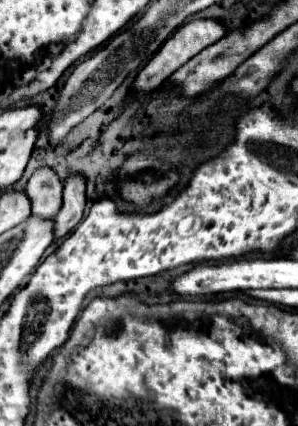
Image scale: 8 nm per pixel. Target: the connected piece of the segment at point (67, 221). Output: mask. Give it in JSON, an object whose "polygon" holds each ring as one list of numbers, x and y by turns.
{"polygon":[[70,174,64,180,62,208,54,218,56,238,66,236,82,220,84,206,86,206,86,178,82,174]]}

